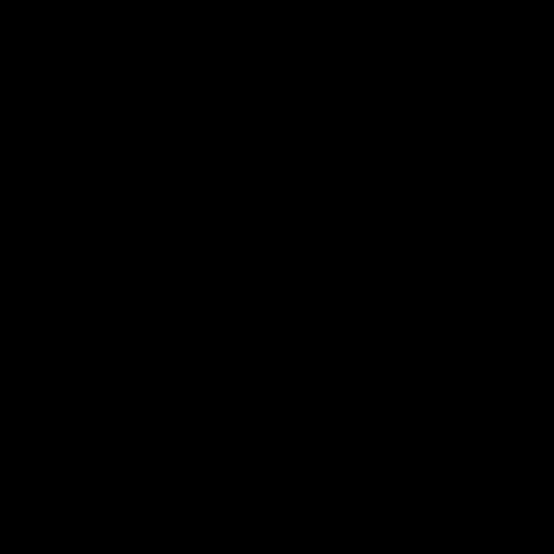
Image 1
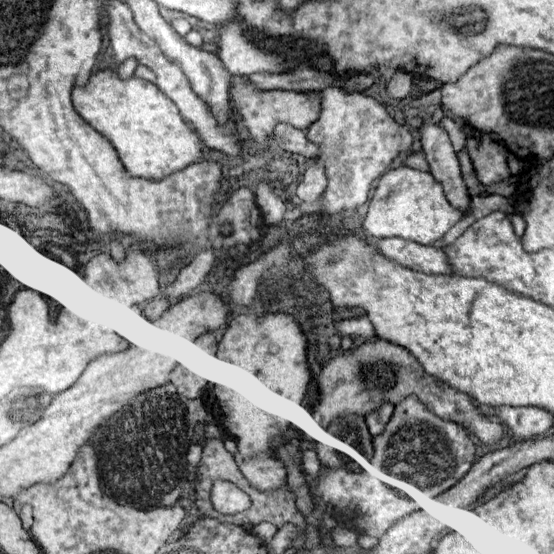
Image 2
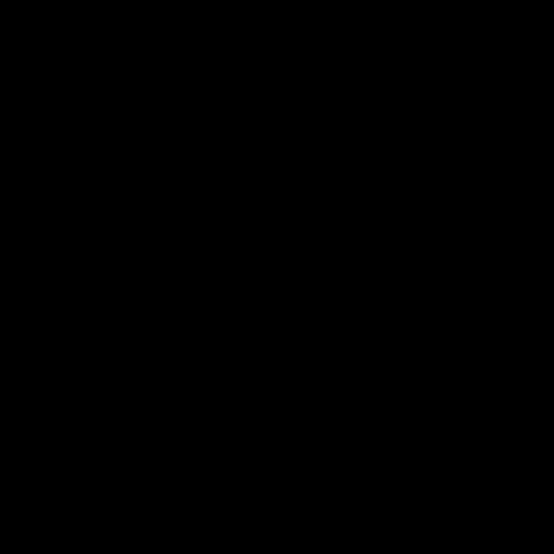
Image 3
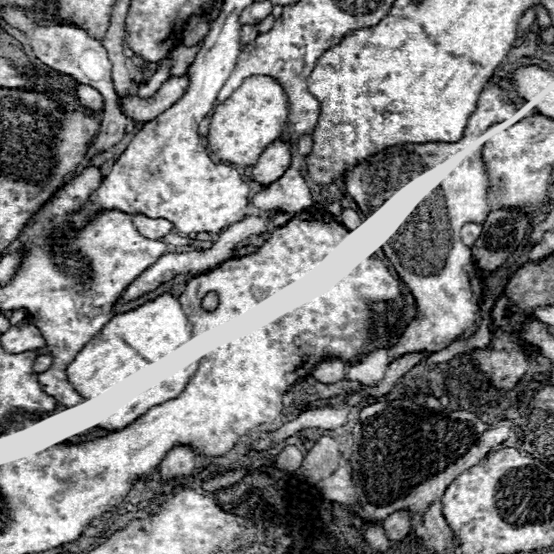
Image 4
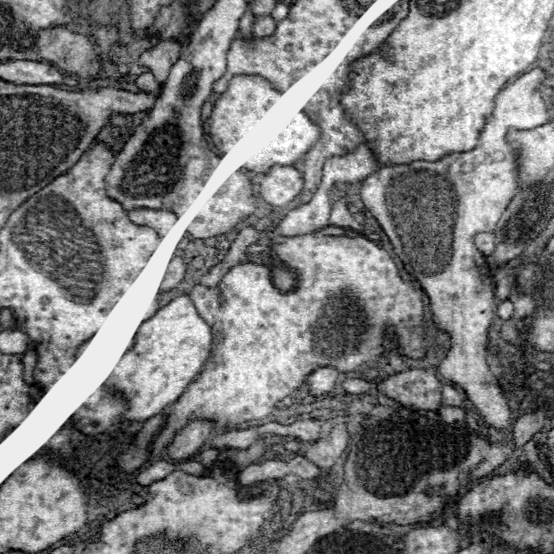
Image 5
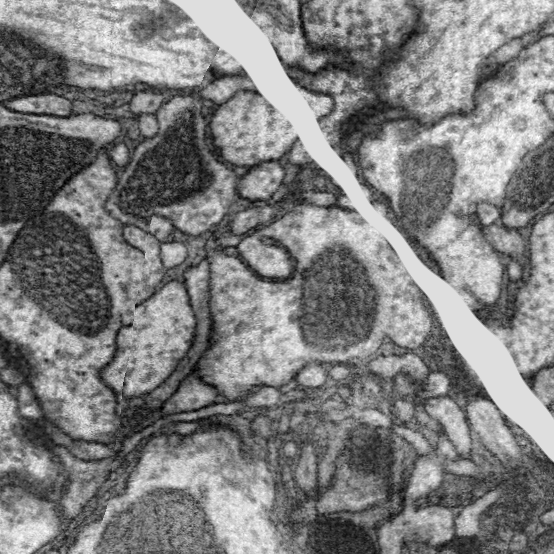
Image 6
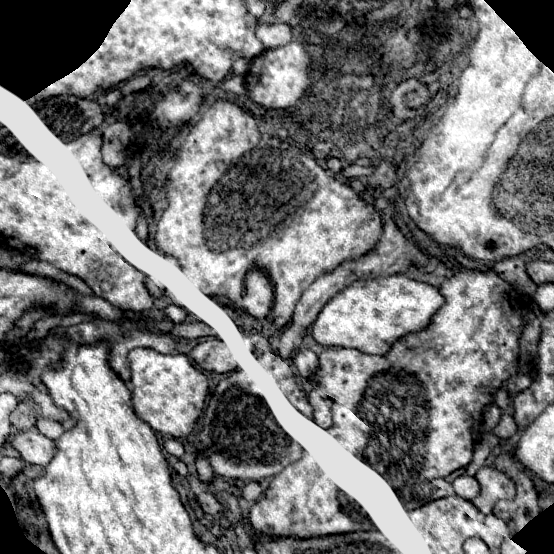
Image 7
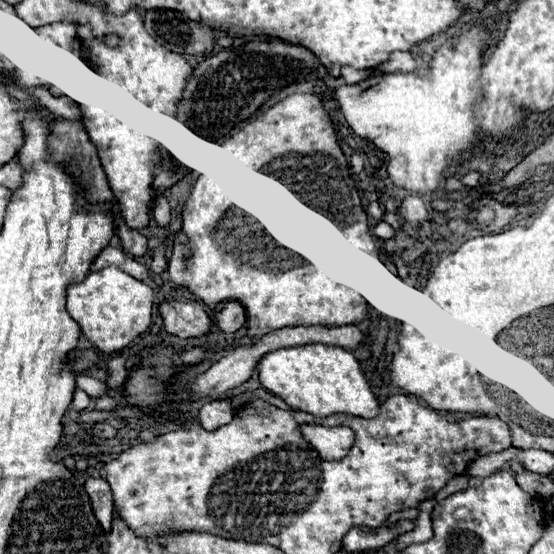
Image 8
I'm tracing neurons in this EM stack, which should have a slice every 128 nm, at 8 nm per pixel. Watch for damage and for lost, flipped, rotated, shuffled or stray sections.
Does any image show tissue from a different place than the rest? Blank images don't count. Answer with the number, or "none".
none

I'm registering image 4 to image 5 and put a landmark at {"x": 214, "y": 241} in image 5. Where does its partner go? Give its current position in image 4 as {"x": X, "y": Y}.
{"x": 207, "y": 233}

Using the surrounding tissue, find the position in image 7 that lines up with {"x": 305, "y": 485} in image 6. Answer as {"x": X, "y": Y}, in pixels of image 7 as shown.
{"x": 416, "y": 106}

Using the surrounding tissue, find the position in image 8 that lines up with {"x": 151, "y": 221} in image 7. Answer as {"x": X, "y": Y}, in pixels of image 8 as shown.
{"x": 188, "y": 186}

